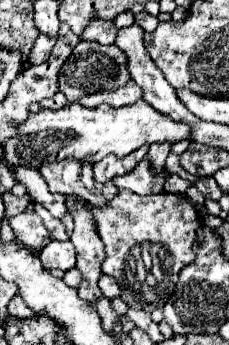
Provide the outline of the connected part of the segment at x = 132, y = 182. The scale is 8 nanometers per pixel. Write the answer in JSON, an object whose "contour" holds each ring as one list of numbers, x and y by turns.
{"contour":[[147,158,133,172,123,174,123,176,115,176,115,180,111,180,111,182,119,190,127,188,137,194,155,194,155,192,163,190,163,174,151,174]]}

